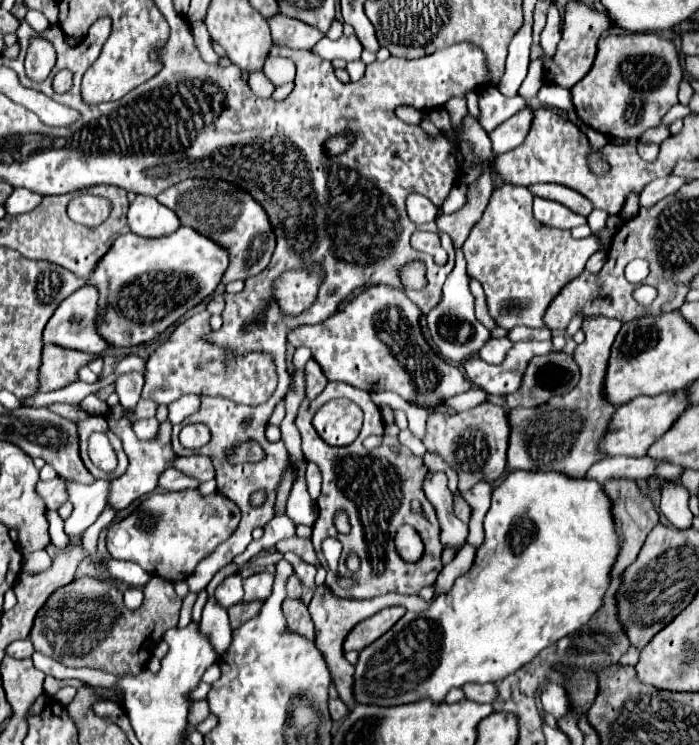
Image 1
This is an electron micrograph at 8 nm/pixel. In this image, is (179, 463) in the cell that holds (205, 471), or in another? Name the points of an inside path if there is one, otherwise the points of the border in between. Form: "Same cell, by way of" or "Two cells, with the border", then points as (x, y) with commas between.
Same cell, by way of (194, 473)

